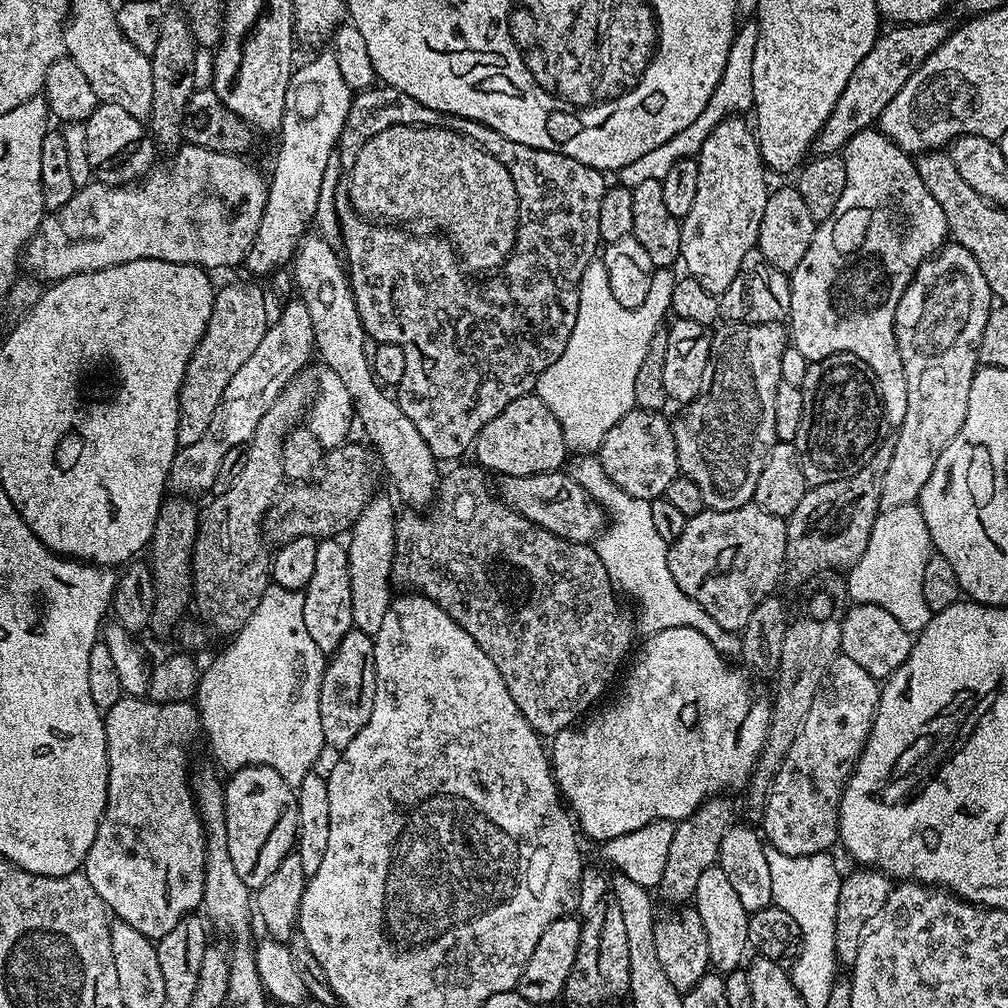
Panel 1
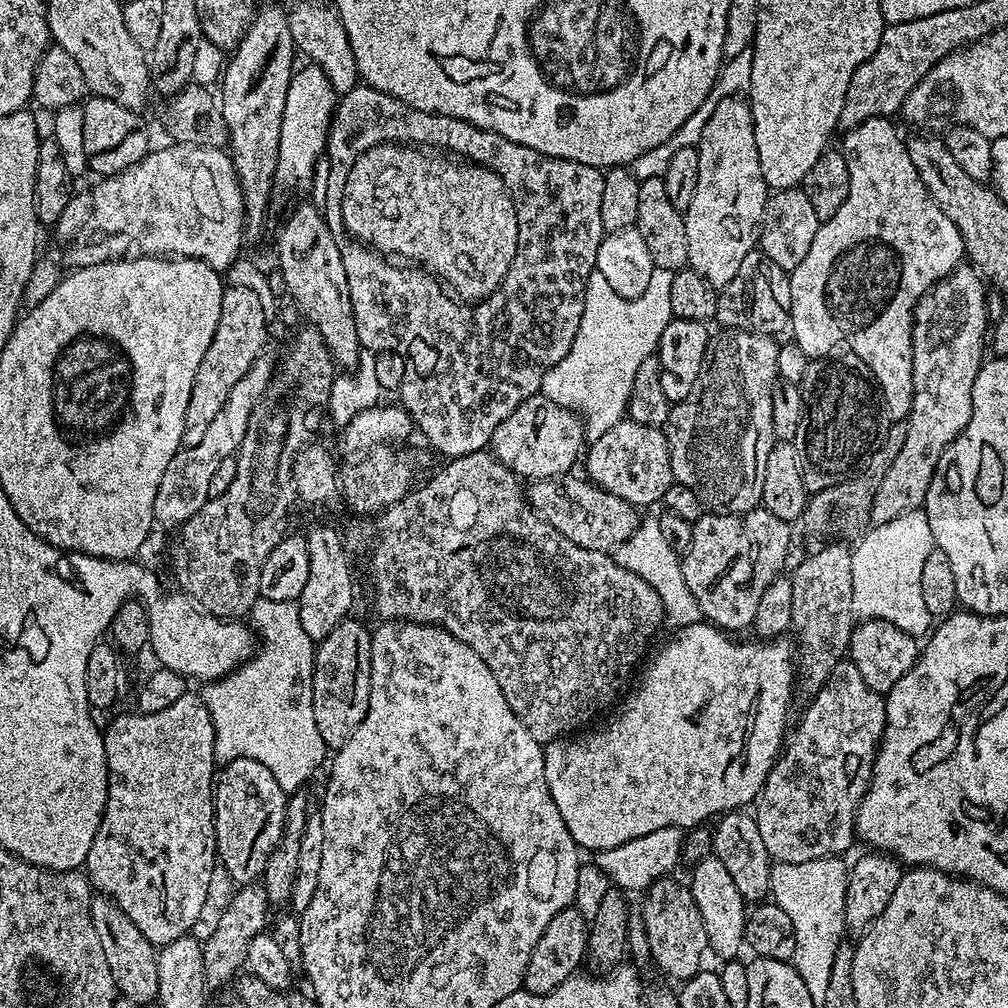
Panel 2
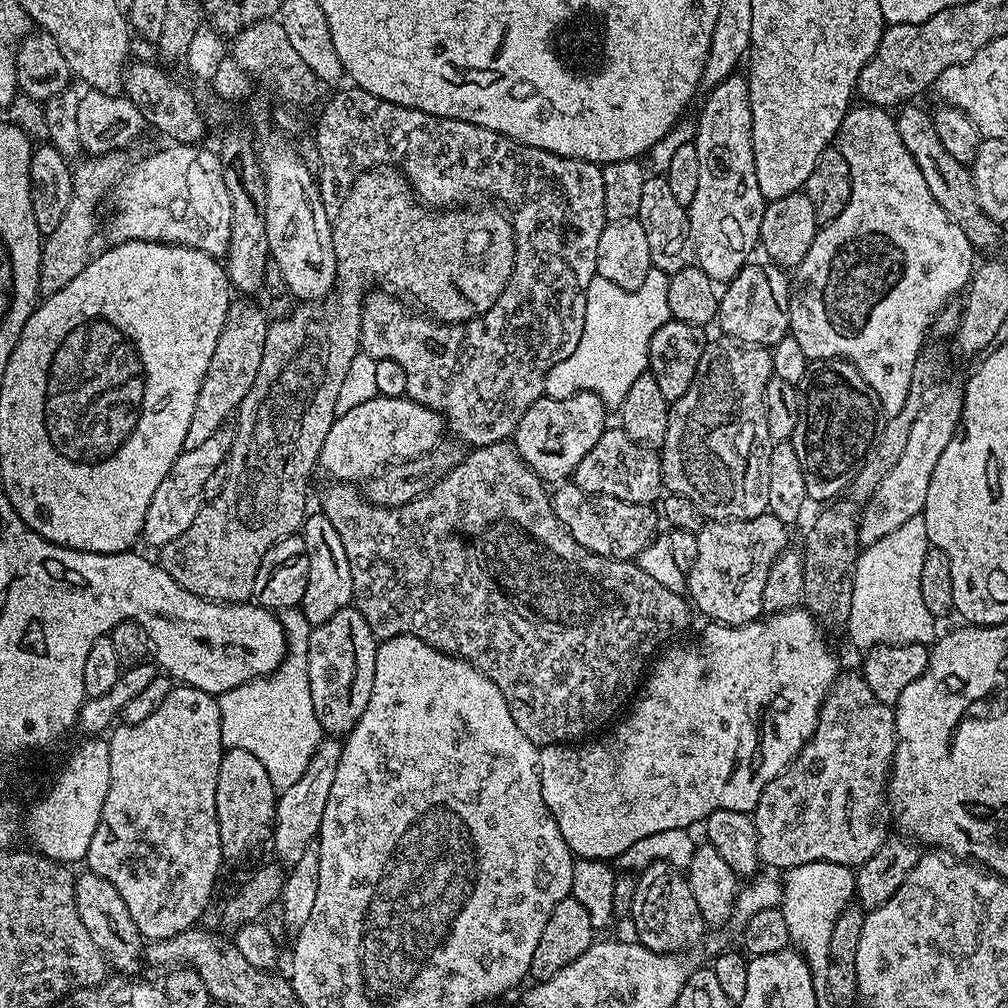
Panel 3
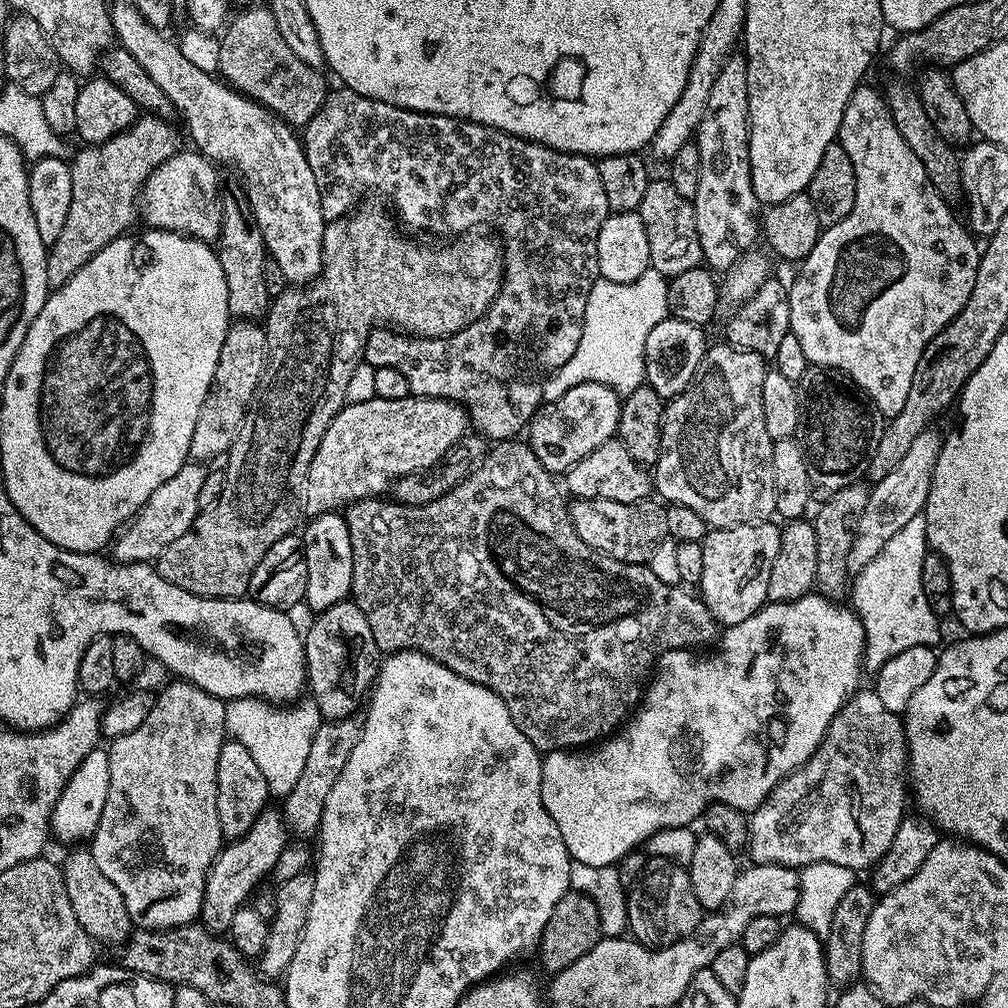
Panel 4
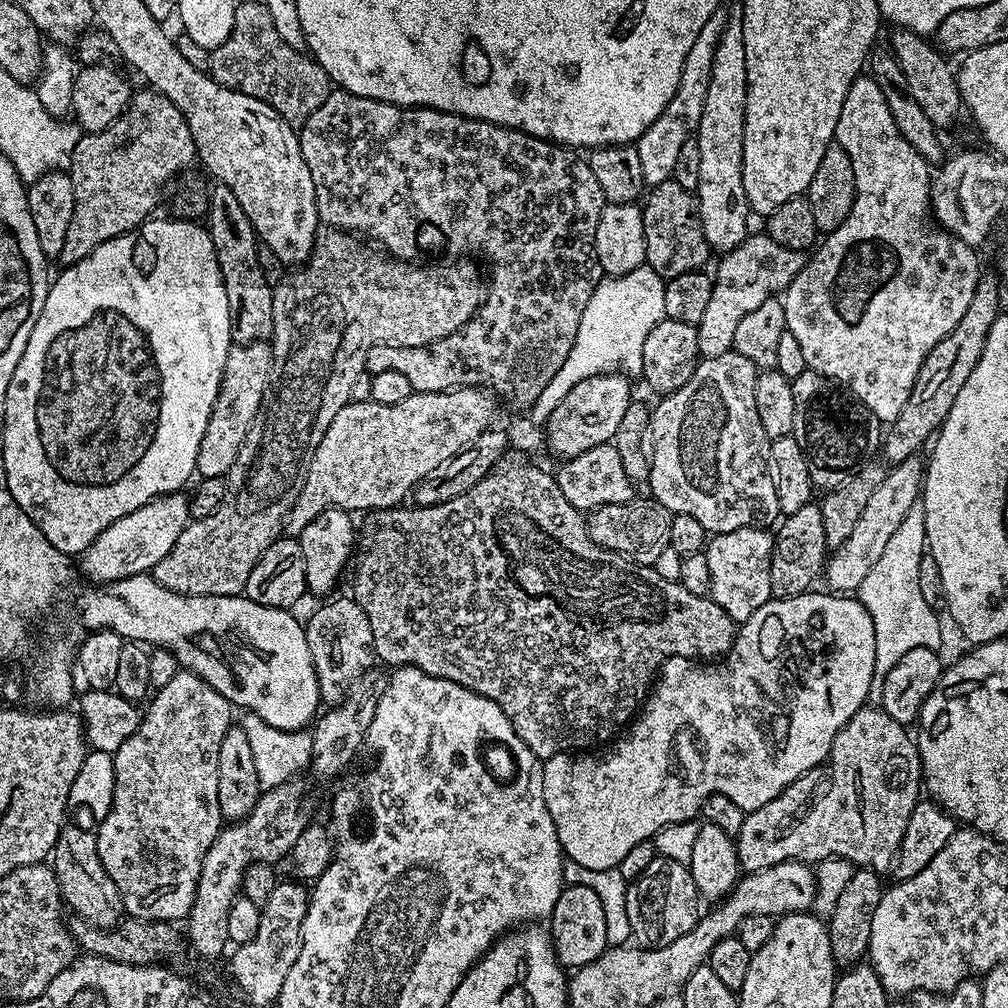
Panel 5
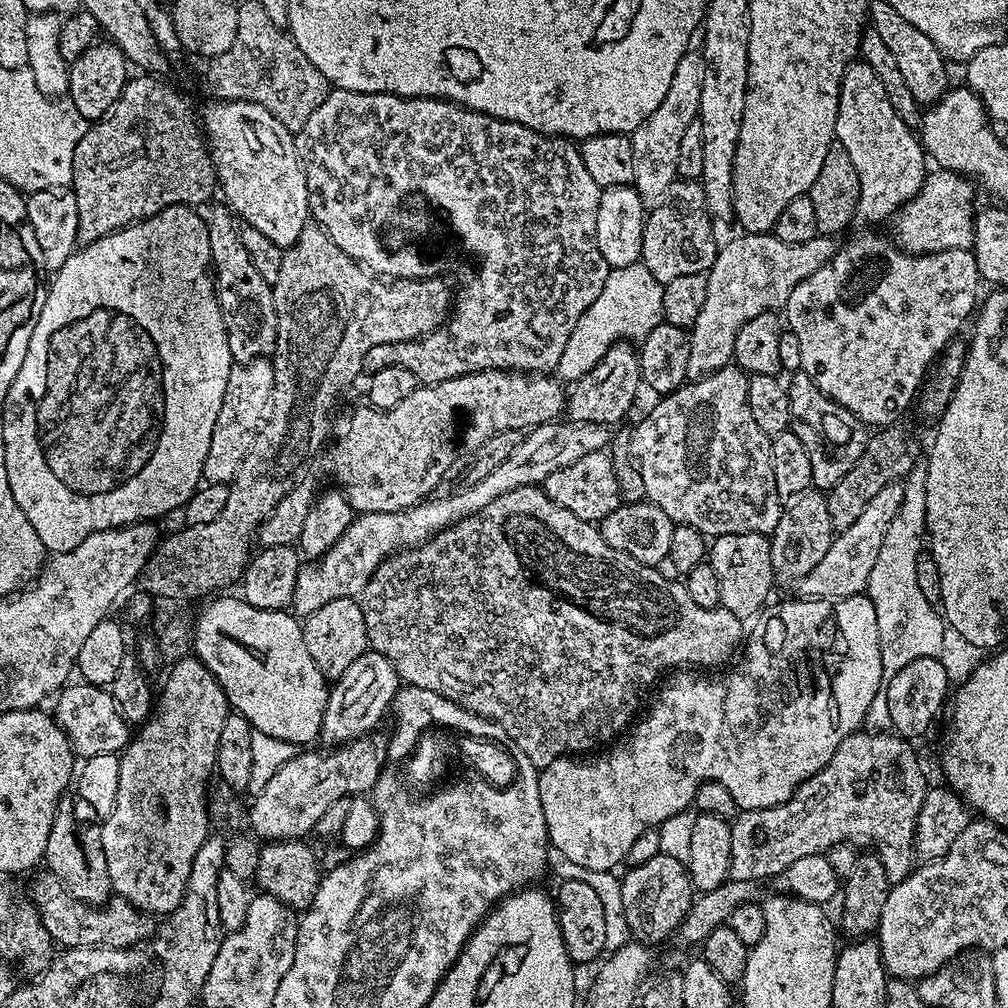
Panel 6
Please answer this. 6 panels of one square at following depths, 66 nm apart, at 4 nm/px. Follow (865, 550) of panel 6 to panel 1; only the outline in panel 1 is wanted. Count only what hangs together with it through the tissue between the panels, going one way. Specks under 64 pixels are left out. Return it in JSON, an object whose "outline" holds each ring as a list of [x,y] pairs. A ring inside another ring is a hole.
{"outline":[[[955,242],[945,243],[943,248],[929,256],[920,265],[914,278],[908,284],[907,290],[902,294],[896,311],[896,341],[898,342],[898,352],[902,354],[902,368],[906,370],[906,418],[902,418],[900,427],[895,433],[894,458],[890,458],[890,466],[886,466],[886,474],[882,478],[882,486],[880,487],[881,509],[917,503],[922,486],[926,486],[930,474],[934,474],[934,466],[938,462],[941,450],[956,437],[958,430],[962,430],[962,422],[966,418],[966,410],[970,402],[970,386],[976,376],[978,367],[978,346],[982,342],[982,330],[986,330],[986,318],[992,313],[993,307],[994,297],[992,291],[990,286],[986,286],[986,277],[982,275],[978,262],[974,262],[974,254],[970,254],[970,250],[966,250],[966,246]]]}

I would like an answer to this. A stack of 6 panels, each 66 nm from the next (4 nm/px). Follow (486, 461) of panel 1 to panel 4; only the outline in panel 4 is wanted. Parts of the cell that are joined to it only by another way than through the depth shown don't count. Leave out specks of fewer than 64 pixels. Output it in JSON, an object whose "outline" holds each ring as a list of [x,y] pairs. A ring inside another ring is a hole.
{"outline":[[[582,382],[562,398],[545,403],[532,417],[526,429],[526,443],[534,450],[538,462],[553,474],[563,474],[572,468],[586,454],[598,450],[602,442],[616,436],[622,398],[605,384]]]}

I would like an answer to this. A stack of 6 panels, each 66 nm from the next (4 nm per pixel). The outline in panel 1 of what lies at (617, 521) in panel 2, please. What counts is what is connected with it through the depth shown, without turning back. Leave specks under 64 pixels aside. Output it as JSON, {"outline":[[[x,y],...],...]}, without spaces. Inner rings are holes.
{"outline":[[[567,471],[543,472],[529,476],[500,476],[498,495],[505,504],[530,522],[550,530],[563,540],[574,544],[588,544],[595,541],[606,527],[606,513],[598,501],[588,496],[586,490],[568,476]]]}

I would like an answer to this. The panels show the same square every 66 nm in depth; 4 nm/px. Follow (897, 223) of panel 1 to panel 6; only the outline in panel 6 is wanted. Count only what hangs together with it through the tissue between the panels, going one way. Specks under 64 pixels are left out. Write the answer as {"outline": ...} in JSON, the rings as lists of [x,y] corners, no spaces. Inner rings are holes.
{"outline":[[[853,62],[844,71],[844,77],[840,83],[840,97],[838,98],[838,118],[836,119],[835,143],[846,146],[846,154],[850,154],[850,162],[854,162],[854,170],[858,170],[858,206],[856,215],[862,221],[869,220],[876,224],[879,220],[887,221],[895,216],[897,210],[903,208],[905,202],[914,198],[922,186],[926,175],[924,160],[926,153],[924,145],[920,143],[917,133],[902,122],[898,110],[890,106],[890,97],[882,86],[882,81],[870,66],[863,62]],[[860,232],[857,236],[850,237],[845,244],[841,243],[836,249],[834,258],[830,258],[830,262],[826,262],[826,266],[822,266],[822,270],[814,270],[814,274],[810,274],[810,278],[806,278],[802,282],[798,282],[798,286],[794,286],[794,294],[790,294],[786,305],[786,313],[788,312],[786,328],[787,331],[793,332],[798,337],[798,343],[802,349],[802,370],[815,382],[818,390],[825,392],[834,403],[841,404],[846,410],[850,410],[865,426],[873,426],[872,424],[892,426],[899,421],[896,419],[907,408],[913,407],[920,385],[924,383],[924,377],[928,375],[937,357],[957,339],[956,331],[967,320],[969,323],[978,304],[976,291],[980,287],[982,287],[980,271],[976,265],[976,258],[969,249],[926,252],[923,256],[914,256],[911,252],[903,252],[901,248],[896,247],[887,235],[879,236],[876,232]]]}

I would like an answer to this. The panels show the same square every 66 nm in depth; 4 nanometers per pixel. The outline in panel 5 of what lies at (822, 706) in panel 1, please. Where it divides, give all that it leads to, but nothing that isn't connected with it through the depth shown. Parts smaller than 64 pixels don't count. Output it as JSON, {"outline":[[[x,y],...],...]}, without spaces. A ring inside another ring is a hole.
{"outline":[[[879,706],[855,709],[850,722],[838,730],[823,764],[790,782],[774,802],[766,802],[766,806],[745,815],[741,832],[734,837],[741,869],[749,873],[766,870],[766,866],[778,866],[778,862],[787,860],[819,862],[835,858],[849,860],[857,869],[891,873],[911,811],[922,796],[920,749],[917,741],[908,737],[908,732],[905,725],[894,722],[894,718]]]}

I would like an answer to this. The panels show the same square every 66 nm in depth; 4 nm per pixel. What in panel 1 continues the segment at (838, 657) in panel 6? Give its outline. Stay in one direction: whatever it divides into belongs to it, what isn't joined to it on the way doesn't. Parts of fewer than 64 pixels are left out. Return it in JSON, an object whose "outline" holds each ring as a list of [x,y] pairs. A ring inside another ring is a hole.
{"outline":[[[678,626],[670,630],[645,635],[643,639],[644,645],[641,648],[639,645],[635,649],[636,661],[633,662],[632,669],[629,670],[628,677],[625,678],[620,693],[613,698],[612,704],[606,705],[605,708],[597,707],[595,710],[589,711],[575,726],[563,728],[550,740],[552,776],[556,780],[557,788],[560,789],[563,803],[570,809],[579,831],[583,835],[585,832],[592,840],[600,840],[599,842],[607,842],[630,834],[634,830],[642,830],[642,826],[655,820],[671,820],[673,822],[685,820],[690,814],[694,814],[694,810],[698,810],[698,806],[705,800],[717,794],[728,794],[731,788],[743,789],[747,785],[749,776],[752,775],[752,769],[756,766],[756,759],[760,757],[761,745],[759,743],[738,744],[738,732],[743,730],[744,723],[748,720],[752,688],[748,685],[747,678],[738,669],[728,665],[731,663],[714,648],[710,638],[706,638],[706,634],[693,628]]]}

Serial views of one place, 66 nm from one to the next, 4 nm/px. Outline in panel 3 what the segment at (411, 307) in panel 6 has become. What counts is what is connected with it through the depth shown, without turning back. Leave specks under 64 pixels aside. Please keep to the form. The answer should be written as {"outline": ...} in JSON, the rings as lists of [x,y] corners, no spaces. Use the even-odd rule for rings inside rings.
{"outline":[[[396,166],[369,168],[356,179],[338,214],[332,219],[336,255],[334,295],[327,302],[297,303],[297,308],[289,316],[269,323],[258,374],[238,409],[232,449],[226,461],[228,480],[224,489],[218,498],[207,501],[198,510],[198,518],[190,522],[190,530],[186,530],[186,534],[178,534],[174,542],[159,549],[160,567],[174,578],[174,582],[178,582],[178,586],[182,586],[182,590],[188,590],[203,600],[213,600],[216,604],[251,601],[254,578],[258,578],[258,566],[262,566],[266,550],[282,538],[301,531],[309,511],[308,478],[312,467],[317,467],[322,442],[326,442],[326,434],[330,434],[330,426],[336,421],[336,403],[344,392],[348,371],[356,360],[356,352],[361,351],[360,310],[364,307],[366,289],[372,286],[367,284],[377,280],[380,283],[377,285],[387,286],[397,293],[409,292],[433,312],[429,313],[437,321],[446,324],[475,320],[498,302],[512,277],[516,261],[516,233],[512,231],[511,219],[503,216],[499,207],[496,208],[480,208],[477,212],[429,210],[418,203],[407,176]]]}

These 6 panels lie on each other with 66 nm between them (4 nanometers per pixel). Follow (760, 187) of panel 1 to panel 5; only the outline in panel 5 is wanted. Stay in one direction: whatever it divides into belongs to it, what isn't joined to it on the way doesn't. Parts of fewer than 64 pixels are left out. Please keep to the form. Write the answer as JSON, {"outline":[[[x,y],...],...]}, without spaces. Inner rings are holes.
{"outline":[[[729,19],[724,25],[718,46],[714,50],[714,66],[710,74],[710,90],[706,90],[706,106],[694,139],[701,159],[701,172],[694,193],[700,205],[700,221],[706,242],[713,253],[734,250],[750,235],[750,209],[746,186],[742,186],[742,146],[744,145],[744,111],[746,110],[746,46],[744,26],[739,19]]]}

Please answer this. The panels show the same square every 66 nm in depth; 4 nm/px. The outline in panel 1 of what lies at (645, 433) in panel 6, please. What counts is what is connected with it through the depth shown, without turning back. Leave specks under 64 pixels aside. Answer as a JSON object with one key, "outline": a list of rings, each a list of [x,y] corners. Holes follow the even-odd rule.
{"outline":[[[725,323],[724,328],[717,327],[712,338],[712,362],[710,365],[710,379],[706,387],[695,400],[683,405],[679,409],[680,417],[675,417],[672,425],[672,433],[678,450],[678,462],[680,471],[694,482],[698,482],[698,488],[702,490],[702,498],[708,508],[714,510],[734,510],[742,507],[743,504],[753,503],[752,495],[758,486],[758,474],[762,474],[762,466],[768,457],[768,451],[772,445],[777,443],[776,431],[774,430],[774,400],[778,394],[778,386],[782,383],[782,358],[784,351],[790,347],[790,332],[783,323],[778,324],[729,324]]]}

